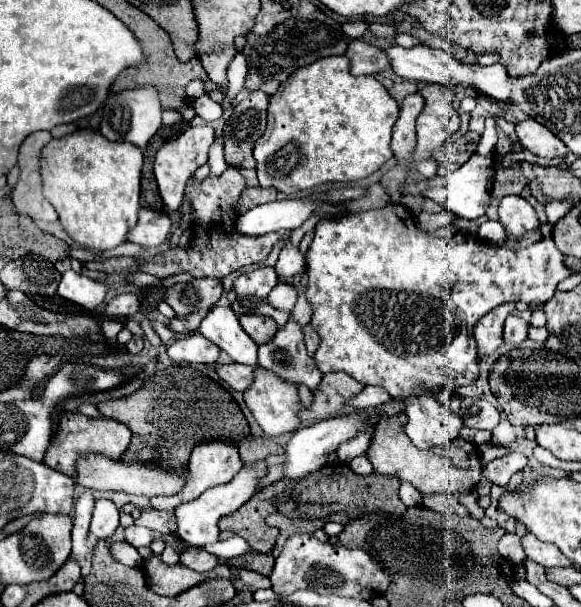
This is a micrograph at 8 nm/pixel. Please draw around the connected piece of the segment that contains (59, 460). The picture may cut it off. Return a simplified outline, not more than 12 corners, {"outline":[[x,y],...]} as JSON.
{"outline":[[63,412],[45,464],[77,478],[77,460],[121,460],[131,432],[111,418]]}

